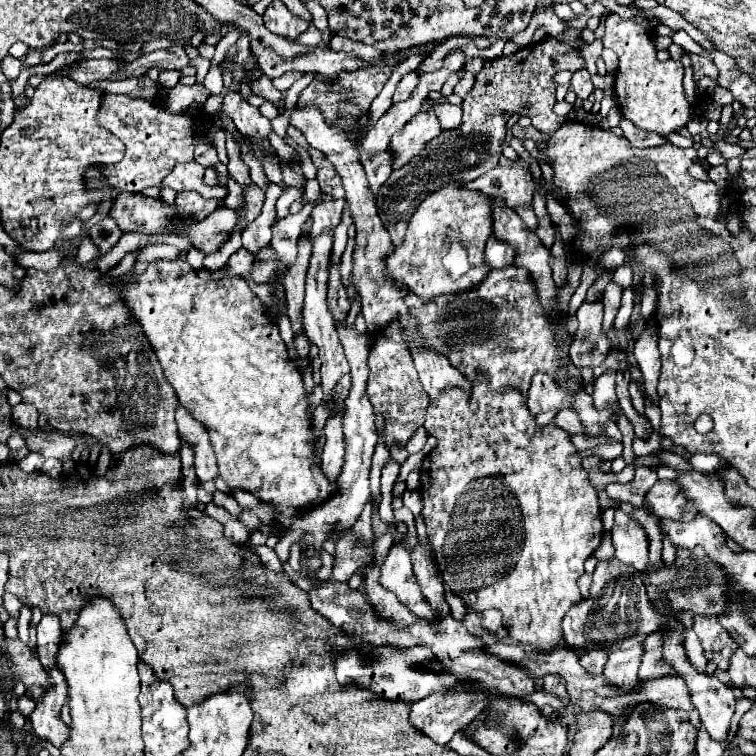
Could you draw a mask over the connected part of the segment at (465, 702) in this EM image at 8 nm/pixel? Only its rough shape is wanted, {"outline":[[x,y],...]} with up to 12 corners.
{"outline":[[432,694],[410,708],[410,722],[436,744],[482,710],[482,698]]}

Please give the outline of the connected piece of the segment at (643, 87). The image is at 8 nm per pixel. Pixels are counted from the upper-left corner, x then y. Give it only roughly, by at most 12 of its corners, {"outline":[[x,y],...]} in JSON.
{"outline":[[606,18],[628,120],[674,132],[694,110],[680,62],[656,60],[644,26]]}

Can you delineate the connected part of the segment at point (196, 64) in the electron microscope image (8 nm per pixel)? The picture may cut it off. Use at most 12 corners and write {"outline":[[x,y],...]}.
{"outline":[[198,56],[191,62],[196,69],[196,83],[203,84],[211,59]]}

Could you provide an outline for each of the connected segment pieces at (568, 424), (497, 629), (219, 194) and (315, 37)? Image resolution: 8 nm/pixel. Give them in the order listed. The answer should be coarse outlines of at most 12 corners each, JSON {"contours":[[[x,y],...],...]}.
{"contours":[[[562,408],[554,424],[570,434],[580,434],[582,426],[574,410]],[[484,610],[480,614],[484,628],[498,638],[506,636],[502,614],[498,610]],[[176,164],[162,180],[174,190],[196,190],[204,198],[224,198],[226,190],[202,182],[204,166]],[[310,24],[306,34],[292,40],[302,46],[316,46],[322,40],[320,30]]]}

